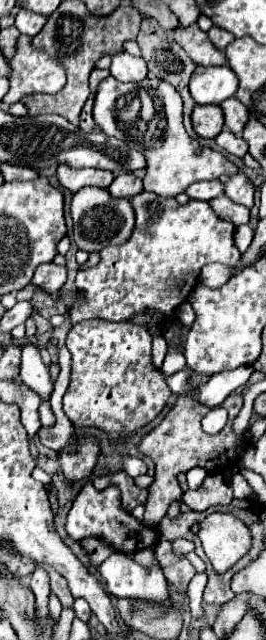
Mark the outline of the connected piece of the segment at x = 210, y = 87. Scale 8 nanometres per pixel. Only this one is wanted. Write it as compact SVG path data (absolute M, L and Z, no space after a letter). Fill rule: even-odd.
M196 67L190 79L190 93L200 105L220 105L236 93L236 77L228 67Z

